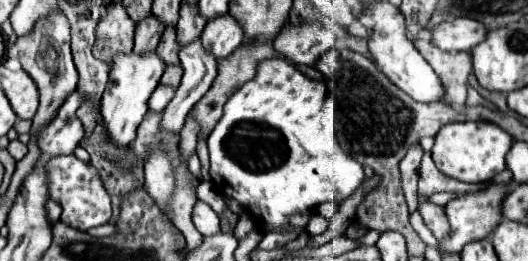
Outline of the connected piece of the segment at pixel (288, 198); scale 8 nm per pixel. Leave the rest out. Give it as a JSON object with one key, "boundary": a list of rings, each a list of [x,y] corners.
{"boundary":[[[272,58],[272,60],[260,62],[256,76],[254,76],[250,82],[246,82],[236,94],[230,96],[230,100],[228,100],[226,106],[224,106],[222,118],[218,120],[218,124],[214,126],[214,130],[210,132],[210,138],[208,138],[208,150],[210,150],[210,176],[212,176],[212,184],[216,186],[216,190],[218,190],[220,194],[224,194],[224,196],[230,196],[230,198],[238,200],[244,208],[248,208],[248,212],[250,212],[256,220],[260,220],[260,222],[266,224],[266,226],[284,230],[286,226],[290,226],[290,216],[294,216],[294,214],[308,214],[308,216],[310,216],[310,220],[308,220],[308,224],[306,224],[308,234],[312,234],[312,236],[322,234],[322,232],[326,230],[326,226],[328,226],[328,220],[322,220],[322,218],[318,216],[318,212],[316,212],[318,206],[324,204],[324,202],[330,202],[330,200],[342,202],[342,200],[348,198],[348,196],[362,184],[362,180],[364,180],[364,170],[362,170],[362,166],[356,162],[356,158],[352,158],[348,152],[344,152],[344,150],[340,148],[338,138],[336,138],[336,130],[332,128],[332,132],[324,132],[322,126],[318,124],[318,118],[316,118],[316,116],[318,116],[318,112],[322,110],[326,98],[328,98],[326,84],[324,84],[324,82],[318,82],[318,80],[306,78],[306,76],[304,76],[302,72],[298,72],[290,62],[274,60],[274,58]]]}

